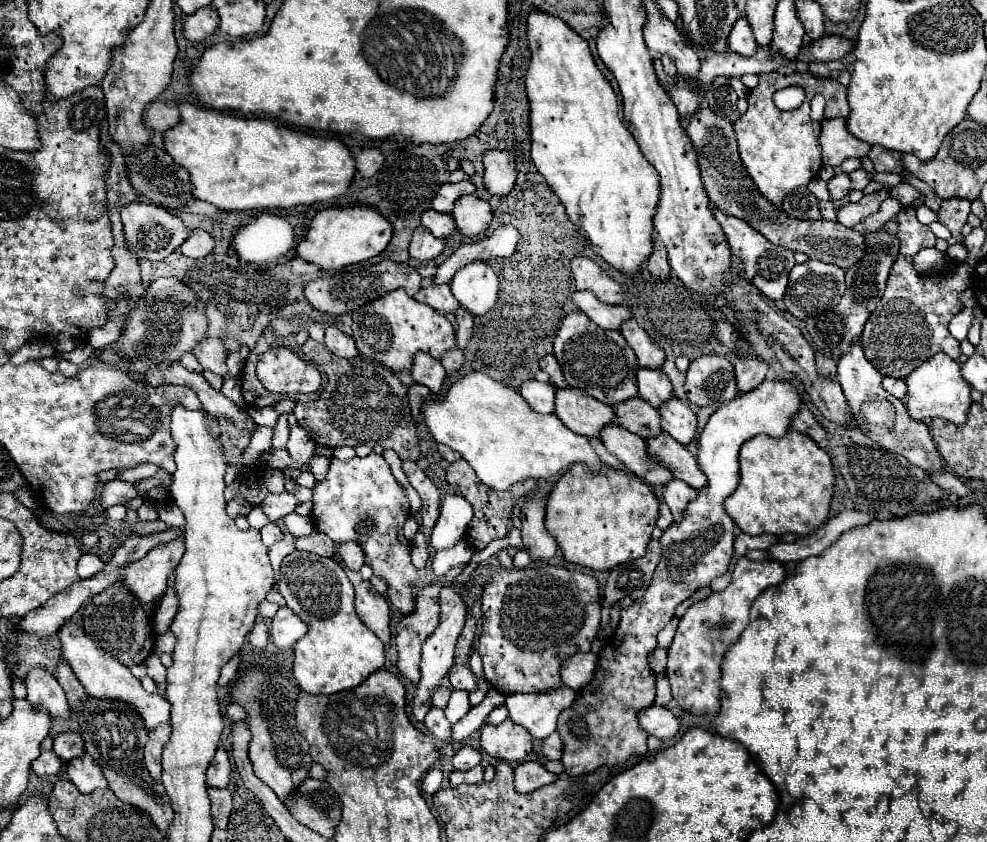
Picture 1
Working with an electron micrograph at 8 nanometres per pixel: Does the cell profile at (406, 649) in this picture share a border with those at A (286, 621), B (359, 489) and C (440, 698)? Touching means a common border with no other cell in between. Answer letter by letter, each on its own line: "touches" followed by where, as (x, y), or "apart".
A: apart
B: touches (413, 606)
C: apart

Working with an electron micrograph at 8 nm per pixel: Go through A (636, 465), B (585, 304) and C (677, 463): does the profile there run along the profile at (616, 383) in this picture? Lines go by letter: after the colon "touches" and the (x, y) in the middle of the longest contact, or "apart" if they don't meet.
A: apart
B: touches (595, 322)
C: apart

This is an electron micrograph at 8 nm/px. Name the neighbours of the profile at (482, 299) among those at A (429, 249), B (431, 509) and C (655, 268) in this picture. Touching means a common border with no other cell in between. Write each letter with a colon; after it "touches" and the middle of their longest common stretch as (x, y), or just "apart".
A: apart
B: apart
C: apart

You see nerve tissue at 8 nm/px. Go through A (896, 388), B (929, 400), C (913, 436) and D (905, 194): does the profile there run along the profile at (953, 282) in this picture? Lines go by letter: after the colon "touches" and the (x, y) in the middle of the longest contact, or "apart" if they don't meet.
A: touches (893, 377)
B: touches (930, 357)
C: touches (869, 360)
D: apart

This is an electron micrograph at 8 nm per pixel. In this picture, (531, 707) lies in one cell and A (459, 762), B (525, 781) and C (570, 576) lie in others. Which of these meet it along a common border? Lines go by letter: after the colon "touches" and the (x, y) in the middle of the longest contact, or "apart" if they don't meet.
A: apart
B: apart
C: touches (534, 692)

